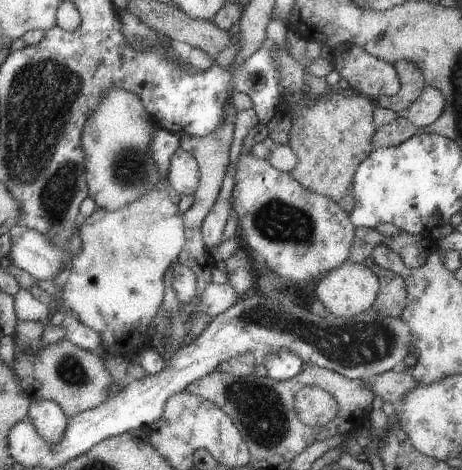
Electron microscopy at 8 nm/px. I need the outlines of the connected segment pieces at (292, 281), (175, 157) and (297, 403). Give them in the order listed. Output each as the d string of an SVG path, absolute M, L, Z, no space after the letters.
M239 154L237 164L235 164L235 185L231 190L231 205L235 214L238 214L238 239L243 247L252 254L256 259L261 262L267 270L271 270L277 278L284 280L284 283L287 287L295 287L296 289L301 288L301 284L307 284L310 280L315 280L319 278L323 272L329 272L343 264L343 260L347 258L347 252L350 252L351 242L354 239L355 228L351 225L350 216L345 211L339 207L337 202L333 202L331 198L325 198L321 194L316 194L314 191L306 190L305 187L301 186L297 180L294 180L290 177L289 173L285 173L279 170L276 170L273 166L266 161L266 159L257 158L249 154Z
M175 150L171 154L167 181L171 189L179 196L192 194L197 188L199 179L198 165L195 158L185 150Z
M305 386L294 398L294 411L306 427L322 428L331 420L332 397L319 386Z

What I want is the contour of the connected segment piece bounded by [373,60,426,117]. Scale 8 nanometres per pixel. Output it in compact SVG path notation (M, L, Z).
M403 60L393 64L394 70L398 72L401 89L393 96L381 96L377 98L373 105L388 110L393 110L397 117L403 117L403 110L407 104L415 102L421 95L424 84L423 76L419 73L415 64L403 62Z

